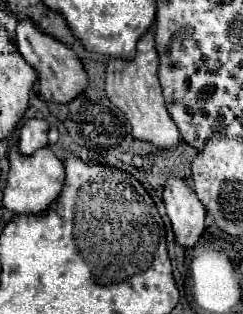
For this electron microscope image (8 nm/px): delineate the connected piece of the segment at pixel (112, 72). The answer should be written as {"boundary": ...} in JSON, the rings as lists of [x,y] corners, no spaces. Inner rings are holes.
{"boundary":[[[149,29],[137,43],[137,53],[133,59],[109,59],[107,63],[107,79],[105,91],[111,103],[115,103],[129,119],[133,127],[133,137],[147,139],[157,147],[175,147],[179,143],[177,125],[171,121],[165,101],[163,89],[159,87],[159,55],[155,51],[153,29]]]}

